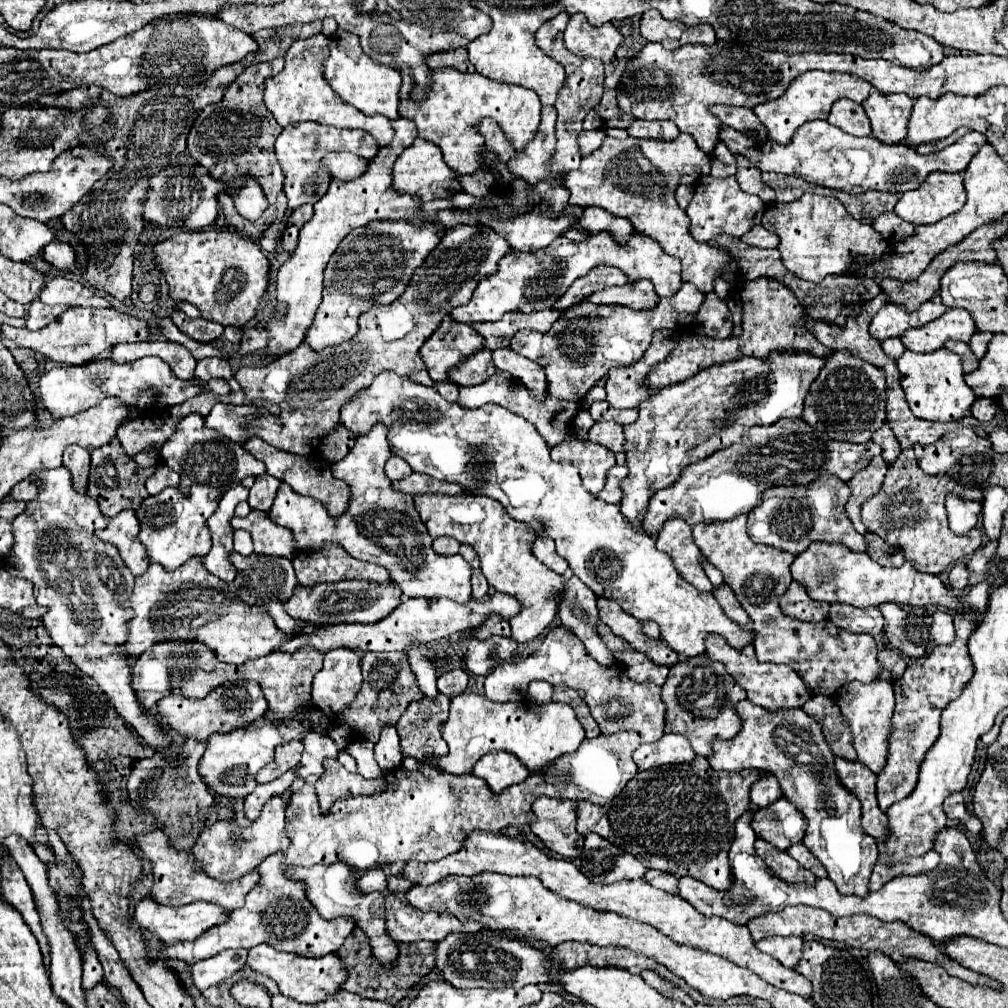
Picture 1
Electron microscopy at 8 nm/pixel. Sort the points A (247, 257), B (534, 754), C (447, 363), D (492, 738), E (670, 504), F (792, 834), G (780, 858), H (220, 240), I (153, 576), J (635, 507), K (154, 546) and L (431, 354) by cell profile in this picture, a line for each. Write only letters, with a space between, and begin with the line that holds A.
A H
B D
C L
E
F
G
I
J
K

